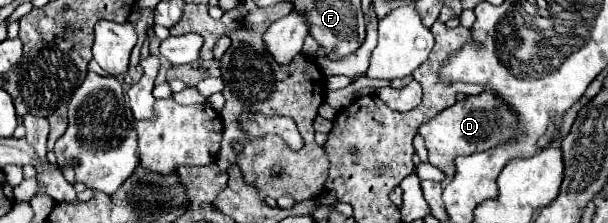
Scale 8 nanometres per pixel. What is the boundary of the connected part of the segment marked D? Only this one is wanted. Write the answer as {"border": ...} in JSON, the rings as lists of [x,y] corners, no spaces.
{"border":[[[483,91],[481,95],[465,97],[457,101],[453,107],[435,115],[429,123],[419,127],[419,133],[425,139],[429,149],[429,163],[441,169],[449,179],[455,175],[455,157],[457,155],[473,155],[477,151],[491,149],[499,143],[505,143],[515,129],[513,113],[495,97],[491,91]]]}

